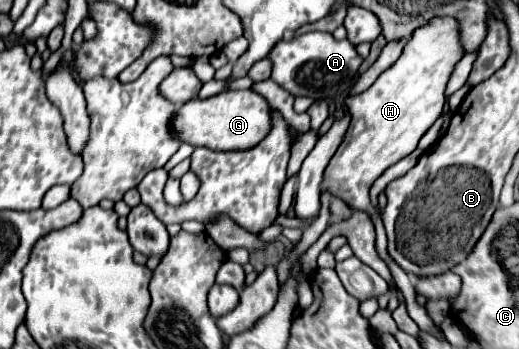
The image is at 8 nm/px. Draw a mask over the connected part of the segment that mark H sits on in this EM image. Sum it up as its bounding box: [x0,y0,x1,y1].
[323,17,465,333]

